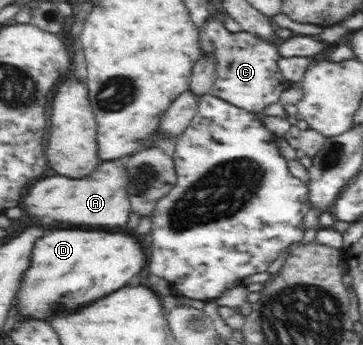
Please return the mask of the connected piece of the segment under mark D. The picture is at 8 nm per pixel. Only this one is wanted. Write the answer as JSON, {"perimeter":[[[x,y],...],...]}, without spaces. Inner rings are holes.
{"perimeter":[[[56,228],[35,242],[31,268],[25,272],[25,286],[21,288],[19,306],[23,316],[47,318],[53,309],[74,309],[89,304],[113,290],[131,282],[147,264],[147,255],[136,232],[126,228],[97,229]]]}

